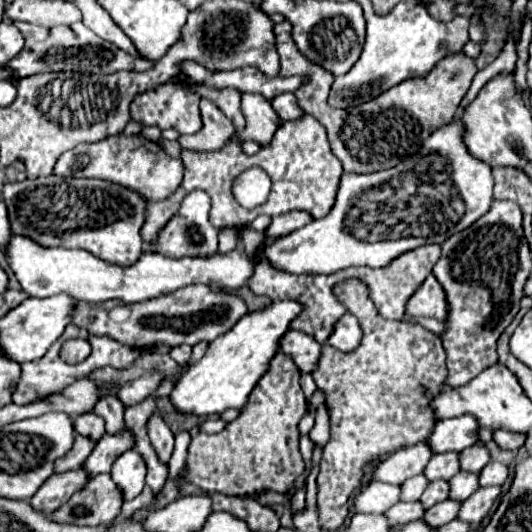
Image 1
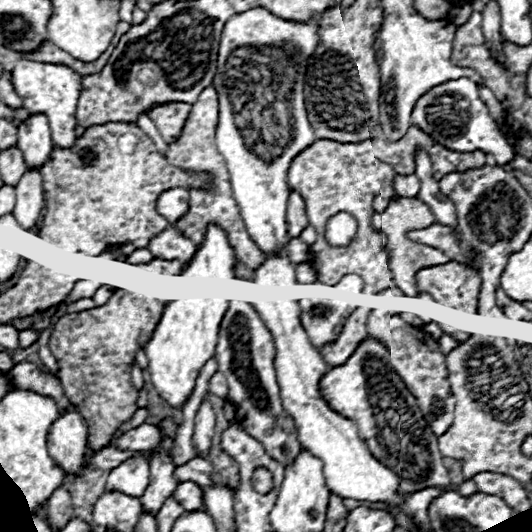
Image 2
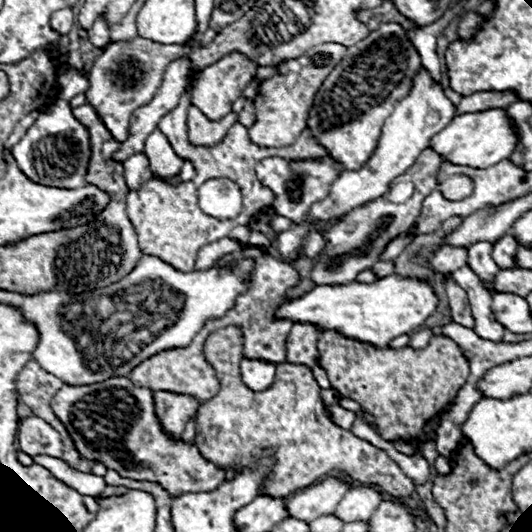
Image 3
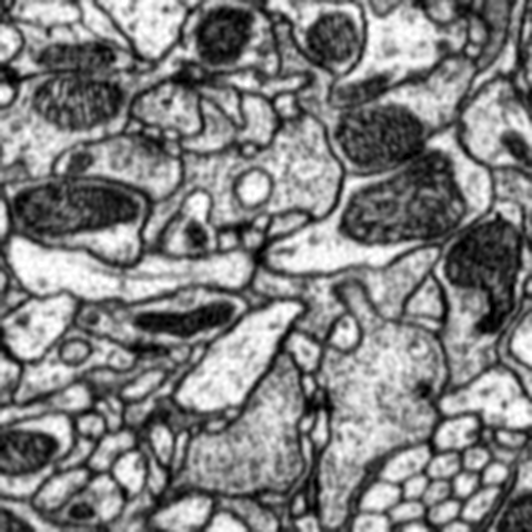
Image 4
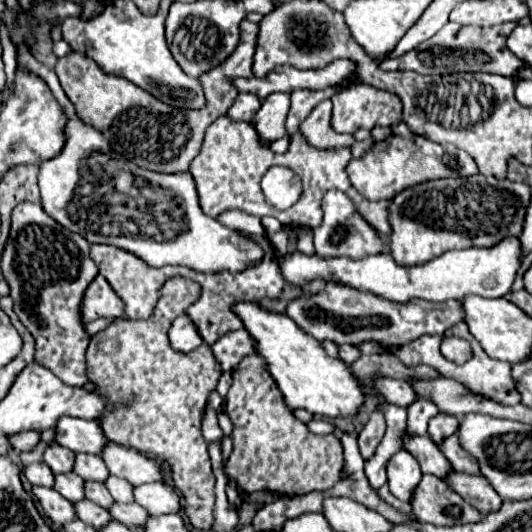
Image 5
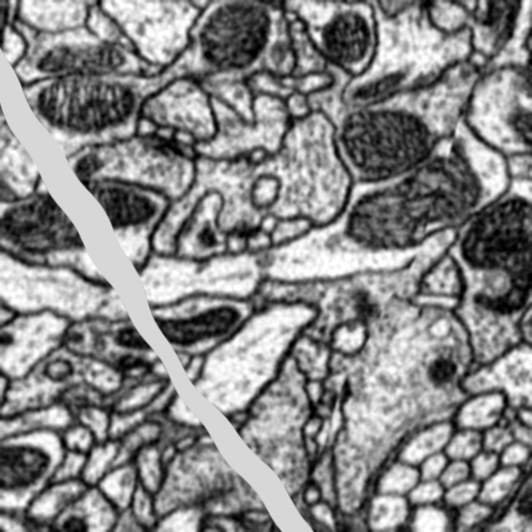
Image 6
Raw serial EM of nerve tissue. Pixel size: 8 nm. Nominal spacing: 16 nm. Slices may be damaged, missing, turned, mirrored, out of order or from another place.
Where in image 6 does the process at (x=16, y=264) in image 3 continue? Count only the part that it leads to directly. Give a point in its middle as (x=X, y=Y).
(x=374, y=142)

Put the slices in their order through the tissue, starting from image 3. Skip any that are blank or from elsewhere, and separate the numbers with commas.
3, 5, 1, 4, 2, 6

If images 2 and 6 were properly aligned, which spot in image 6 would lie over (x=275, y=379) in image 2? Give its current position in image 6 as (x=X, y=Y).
(x=160, y=307)

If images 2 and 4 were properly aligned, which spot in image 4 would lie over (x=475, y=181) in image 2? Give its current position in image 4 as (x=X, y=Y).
(x=262, y=40)

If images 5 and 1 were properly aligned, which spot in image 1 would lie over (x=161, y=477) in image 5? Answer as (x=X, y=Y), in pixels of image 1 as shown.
(x=370, y=477)

